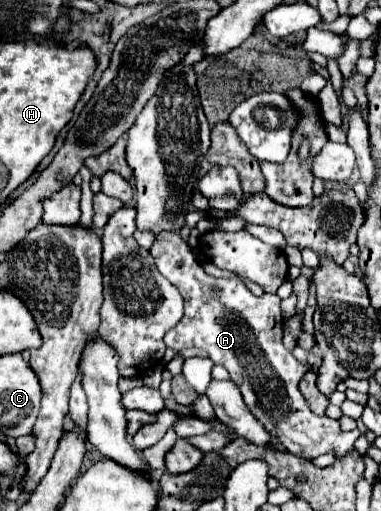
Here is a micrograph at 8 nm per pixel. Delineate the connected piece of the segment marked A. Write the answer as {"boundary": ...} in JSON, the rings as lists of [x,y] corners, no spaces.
{"boundary":[[[178,232],[158,234],[150,254],[156,260],[158,270],[184,298],[184,316],[164,336],[166,348],[176,352],[196,348],[206,352],[214,364],[222,364],[230,372],[232,382],[240,388],[250,412],[266,430],[270,430],[270,434],[280,438],[290,454],[312,460],[332,452],[336,458],[342,458],[354,448],[354,442],[360,436],[358,430],[346,432],[340,428],[338,420],[316,416],[308,408],[298,388],[306,368],[282,344],[284,316],[276,294],[254,296],[240,278],[214,278],[206,274]]]}

